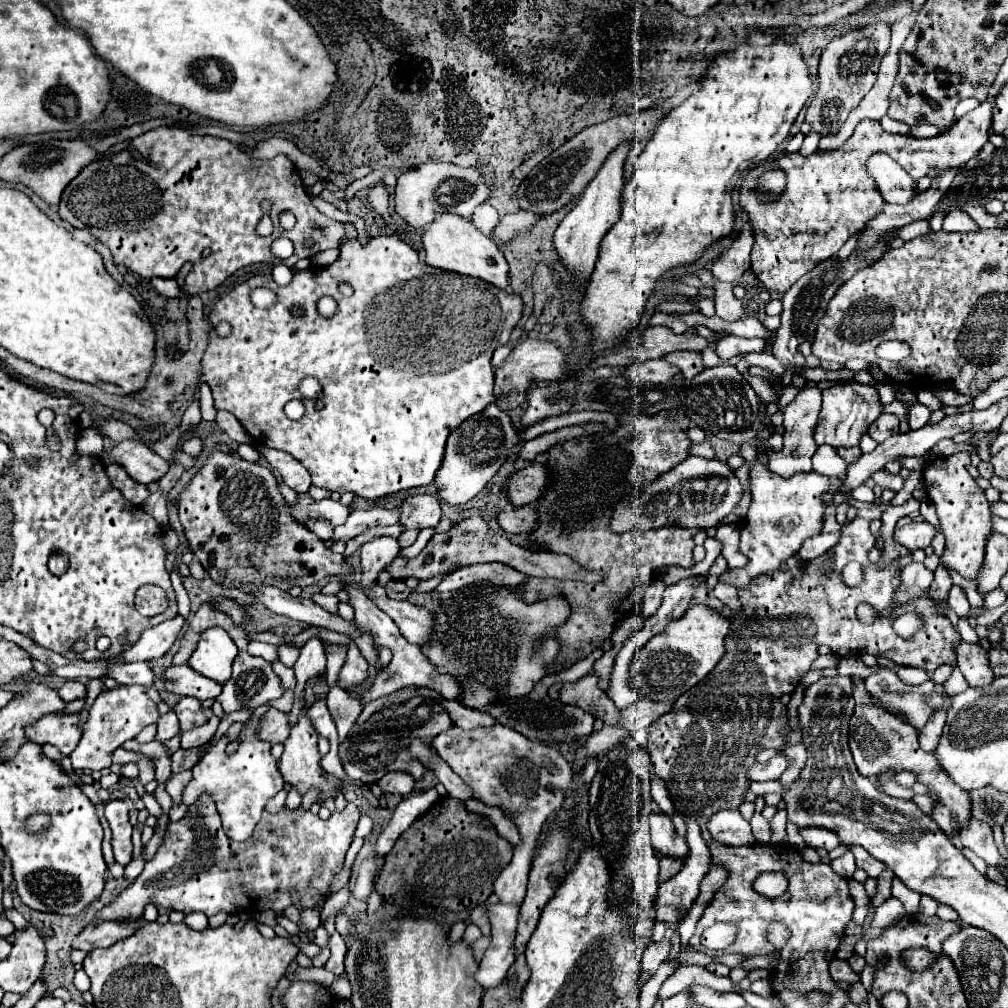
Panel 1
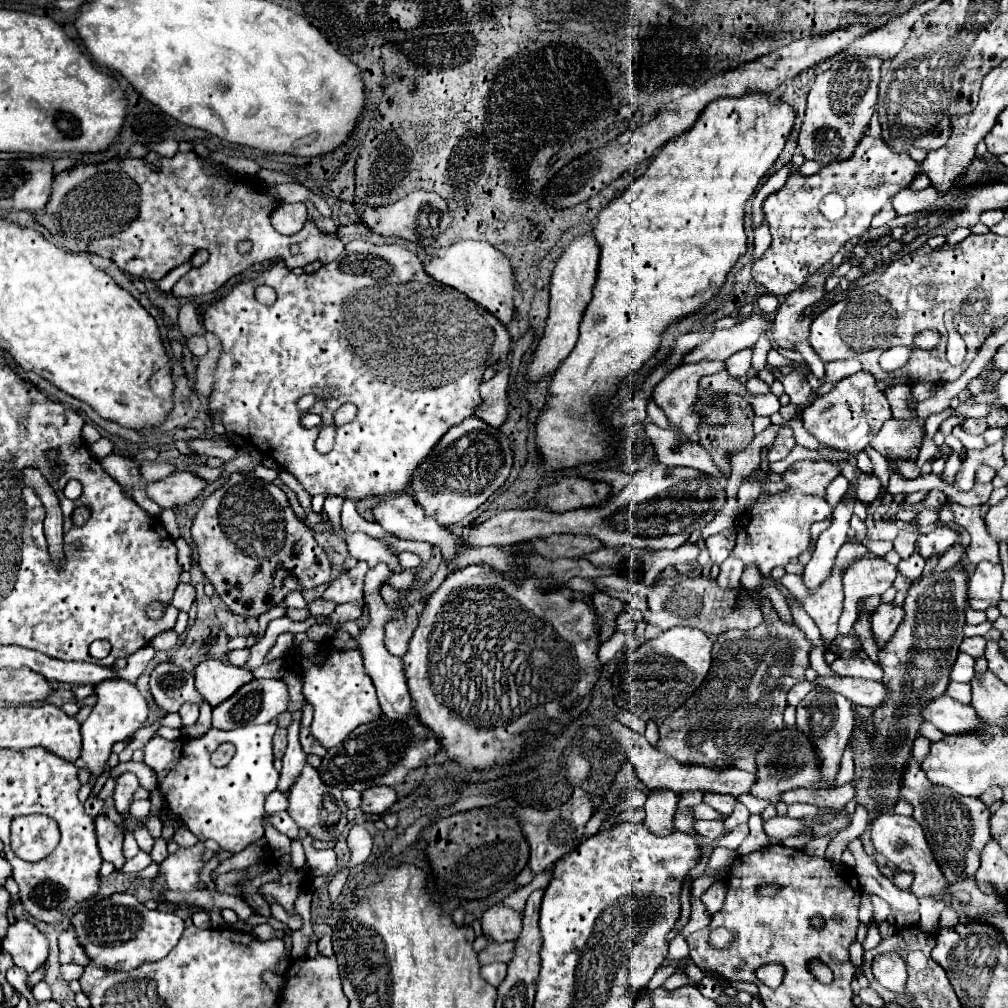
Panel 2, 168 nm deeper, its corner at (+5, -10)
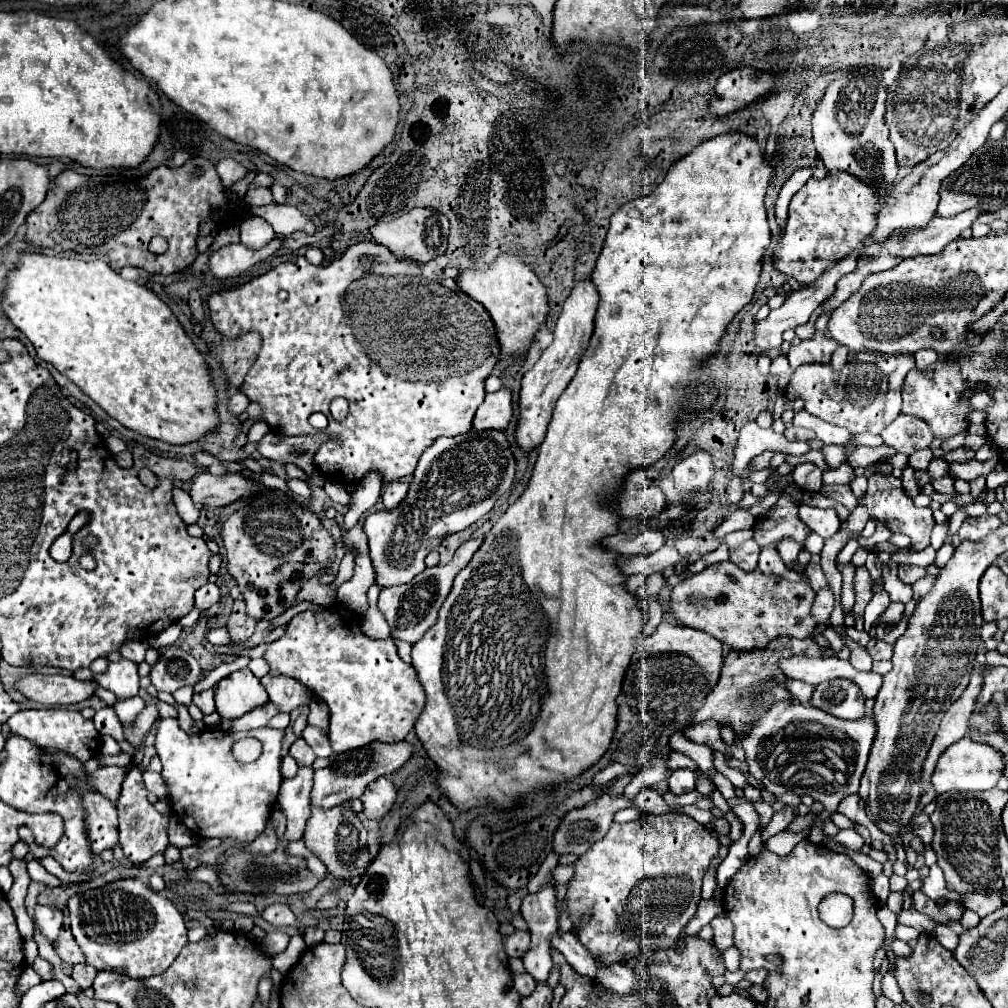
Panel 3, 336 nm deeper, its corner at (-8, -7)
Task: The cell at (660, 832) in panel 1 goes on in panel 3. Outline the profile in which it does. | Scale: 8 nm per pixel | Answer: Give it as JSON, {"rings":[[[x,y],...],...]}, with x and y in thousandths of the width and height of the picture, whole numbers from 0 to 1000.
{"rings":[[[672,763],[664,769],[666,787],[686,787],[689,785],[689,767],[684,763]]]}

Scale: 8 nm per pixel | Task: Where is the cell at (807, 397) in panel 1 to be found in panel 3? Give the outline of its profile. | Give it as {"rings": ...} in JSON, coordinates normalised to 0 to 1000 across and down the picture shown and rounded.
{"rings":[[[809,328],[809,332],[801,338],[795,338],[793,342],[787,342],[781,350],[783,362],[785,366],[791,366],[793,362],[797,362],[799,358],[814,358],[814,360],[822,360],[824,358],[824,350],[830,346],[830,338],[826,338],[820,330],[816,328]]]}

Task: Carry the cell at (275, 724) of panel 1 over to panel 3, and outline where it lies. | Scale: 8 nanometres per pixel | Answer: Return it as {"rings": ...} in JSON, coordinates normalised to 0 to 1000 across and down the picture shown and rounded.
{"rings":[[[295,733],[295,735],[289,739],[287,749],[297,757],[297,761],[309,761],[311,755],[314,753],[314,749],[311,747],[311,743],[309,743],[301,733]]]}

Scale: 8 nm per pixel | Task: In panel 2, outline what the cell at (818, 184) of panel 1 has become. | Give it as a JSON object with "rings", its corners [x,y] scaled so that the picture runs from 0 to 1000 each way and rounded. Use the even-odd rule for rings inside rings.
{"rings":[[[853,137],[847,153],[839,159],[825,161],[817,165],[808,175],[798,175],[792,171],[792,165],[784,165],[784,175],[780,183],[770,190],[764,192],[758,198],[758,214],[766,230],[766,242],[758,250],[758,254],[746,264],[746,276],[768,294],[782,294],[790,286],[798,282],[802,274],[806,274],[815,262],[823,260],[825,254],[843,238],[859,230],[863,224],[867,212],[873,210],[873,206],[885,196],[889,190],[901,187],[907,177],[913,173],[913,163],[905,159],[901,153],[889,153],[883,149],[883,145],[875,137]],[[815,206],[821,206],[821,212],[815,212]]]}

